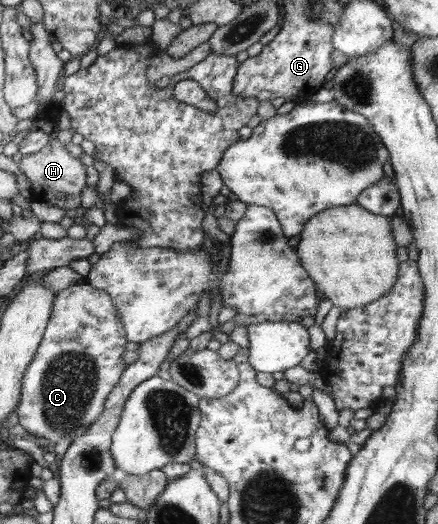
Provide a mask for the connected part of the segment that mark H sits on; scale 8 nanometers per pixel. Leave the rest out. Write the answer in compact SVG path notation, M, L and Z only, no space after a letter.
M54 132L38 153L23 156L20 168L31 183L32 201L43 201L52 207L66 210L80 207L82 189L87 186L86 167L57 140Z

